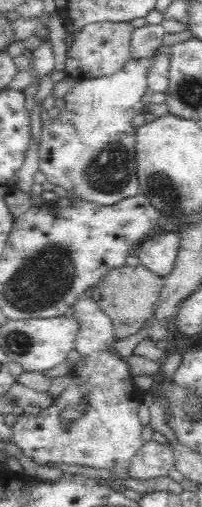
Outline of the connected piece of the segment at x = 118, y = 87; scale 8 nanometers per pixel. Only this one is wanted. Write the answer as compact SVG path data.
M129 60L123 66L122 70L116 71L113 75L108 75L107 77L100 77L97 79L81 80L77 82L71 89L70 92L66 93L64 97L66 99L65 107L60 109L60 114L56 119L44 120L44 126L42 127L40 142L40 171L47 176L47 186L61 186L65 190L71 191L76 199L84 200L87 202L95 203L99 206L114 205L127 197L132 197L140 193L140 186L137 180L136 168L135 168L135 149L134 149L134 127L131 122L134 117L143 113L143 105L141 103L141 97L144 95L146 85L145 85L145 71L149 67L151 60Z

